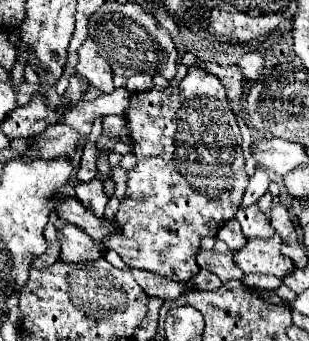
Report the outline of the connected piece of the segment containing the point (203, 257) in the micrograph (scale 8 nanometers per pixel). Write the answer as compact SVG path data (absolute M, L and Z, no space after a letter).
M198 251L198 265L218 275L222 283L226 281L244 281L244 271L234 263L232 253L214 253L214 251Z

